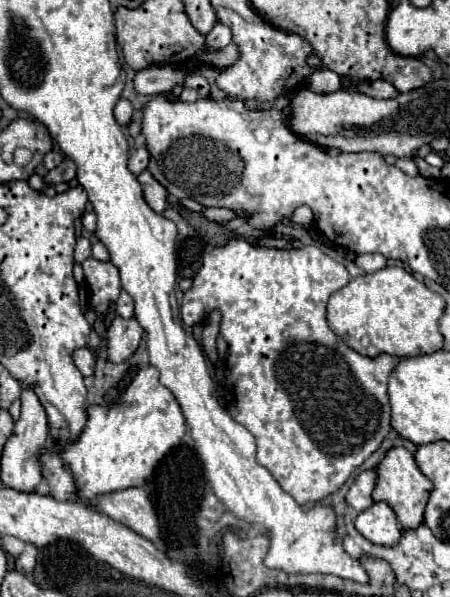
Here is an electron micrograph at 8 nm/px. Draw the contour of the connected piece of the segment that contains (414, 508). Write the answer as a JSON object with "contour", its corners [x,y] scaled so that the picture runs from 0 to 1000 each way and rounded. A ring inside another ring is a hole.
{"contour":[[[871,750],[853,764],[853,771],[836,781],[836,791],[840,791],[840,811],[827,824],[831,841],[853,838],[876,854],[898,888],[924,888],[942,874],[942,851],[960,824],[960,807],[929,787],[916,757],[907,757],[902,750]]]}

